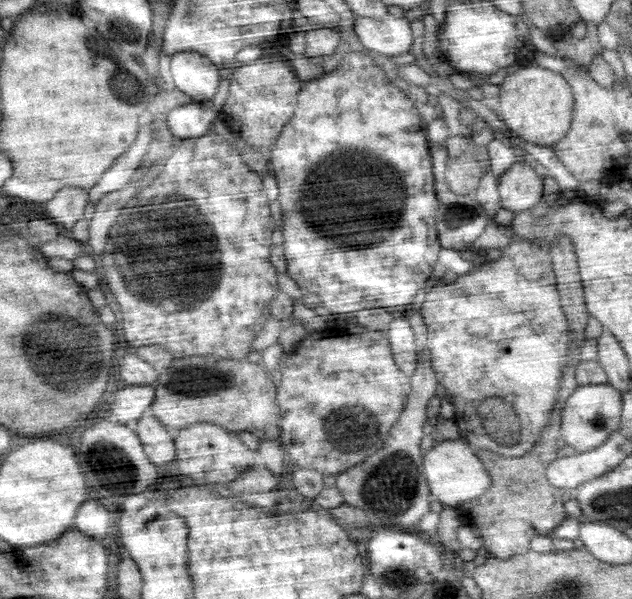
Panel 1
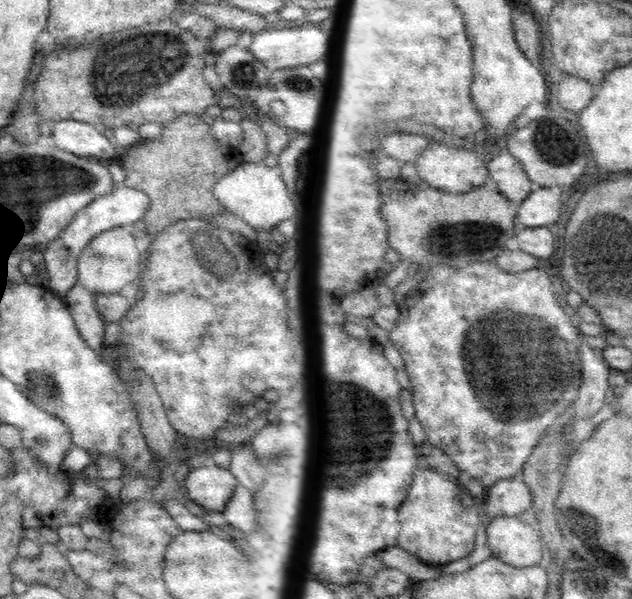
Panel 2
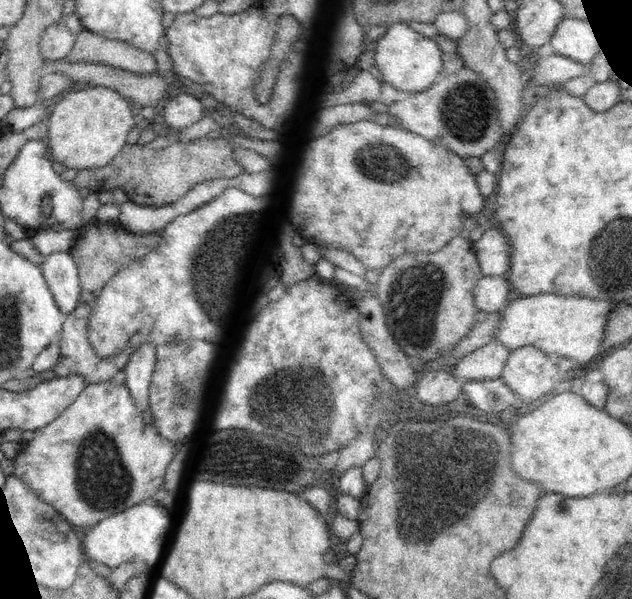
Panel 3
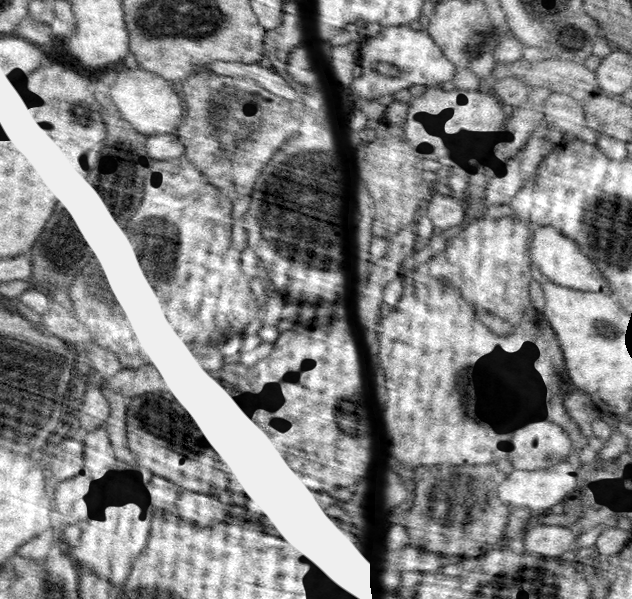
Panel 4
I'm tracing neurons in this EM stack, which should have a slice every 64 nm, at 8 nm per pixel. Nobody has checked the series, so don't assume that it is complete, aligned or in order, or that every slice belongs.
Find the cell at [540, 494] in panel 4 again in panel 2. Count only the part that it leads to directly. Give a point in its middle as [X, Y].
[120, 209]

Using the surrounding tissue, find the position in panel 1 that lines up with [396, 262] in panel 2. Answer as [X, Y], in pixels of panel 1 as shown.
[272, 362]

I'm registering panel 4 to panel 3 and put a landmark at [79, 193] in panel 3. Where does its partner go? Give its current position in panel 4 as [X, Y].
[382, 101]

